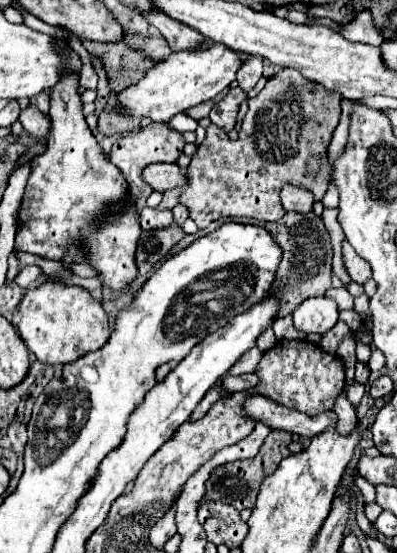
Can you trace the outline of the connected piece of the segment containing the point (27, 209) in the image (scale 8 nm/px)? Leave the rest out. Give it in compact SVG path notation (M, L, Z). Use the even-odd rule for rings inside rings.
M65 71L65 75L61 75L61 83L57 83L49 93L53 129L47 151L41 157L33 157L33 171L17 211L17 251L59 261L67 245L85 245L89 263L99 271L101 283L119 291L127 289L137 277L135 249L141 225L137 209L131 205L121 213L101 215L103 207L125 199L127 183L121 171L107 161L97 139L87 127L77 89L79 77L73 75L73 71Z

